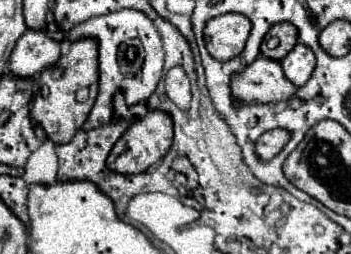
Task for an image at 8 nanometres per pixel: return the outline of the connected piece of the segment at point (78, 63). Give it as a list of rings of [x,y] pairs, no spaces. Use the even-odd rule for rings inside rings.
[[[83,38],[83,40],[71,42],[69,56],[61,56],[57,64],[65,68],[65,74],[59,80],[55,80],[49,70],[41,72],[39,90],[33,96],[31,118],[39,126],[45,128],[45,134],[49,140],[53,140],[55,144],[65,144],[83,126],[83,122],[87,120],[87,116],[95,104],[95,96],[97,96],[97,88],[99,88],[99,44],[97,44],[97,40]],[[67,62],[69,62],[69,68],[67,68]],[[79,88],[89,88],[89,100],[87,102],[75,100],[75,94]]]

